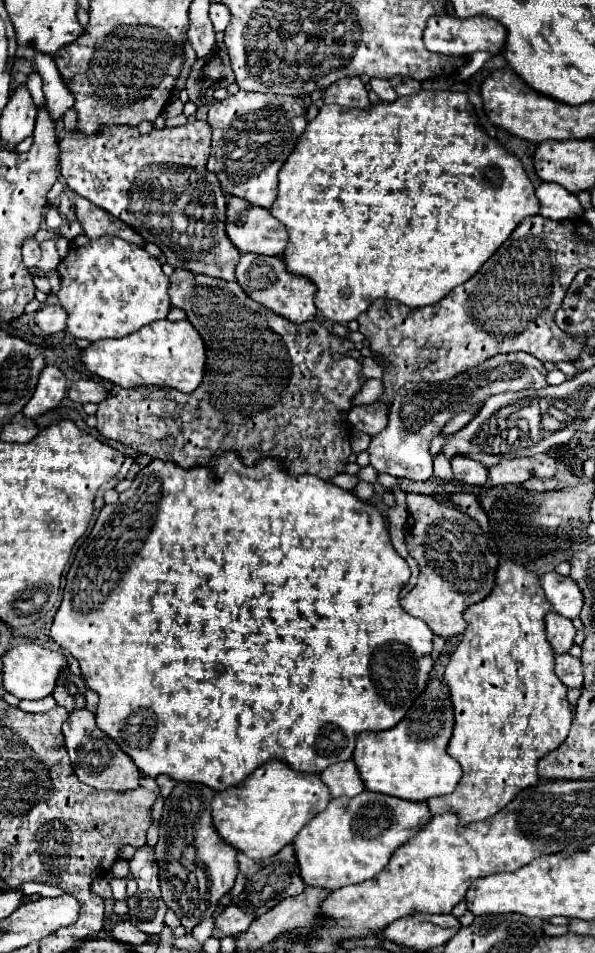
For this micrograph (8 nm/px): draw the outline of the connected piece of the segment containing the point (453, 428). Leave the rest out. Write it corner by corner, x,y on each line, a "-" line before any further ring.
458,413
446,427
444,427
444,435
450,435
450,433
456,433
456,431
460,431
470,419
474,417
474,413

